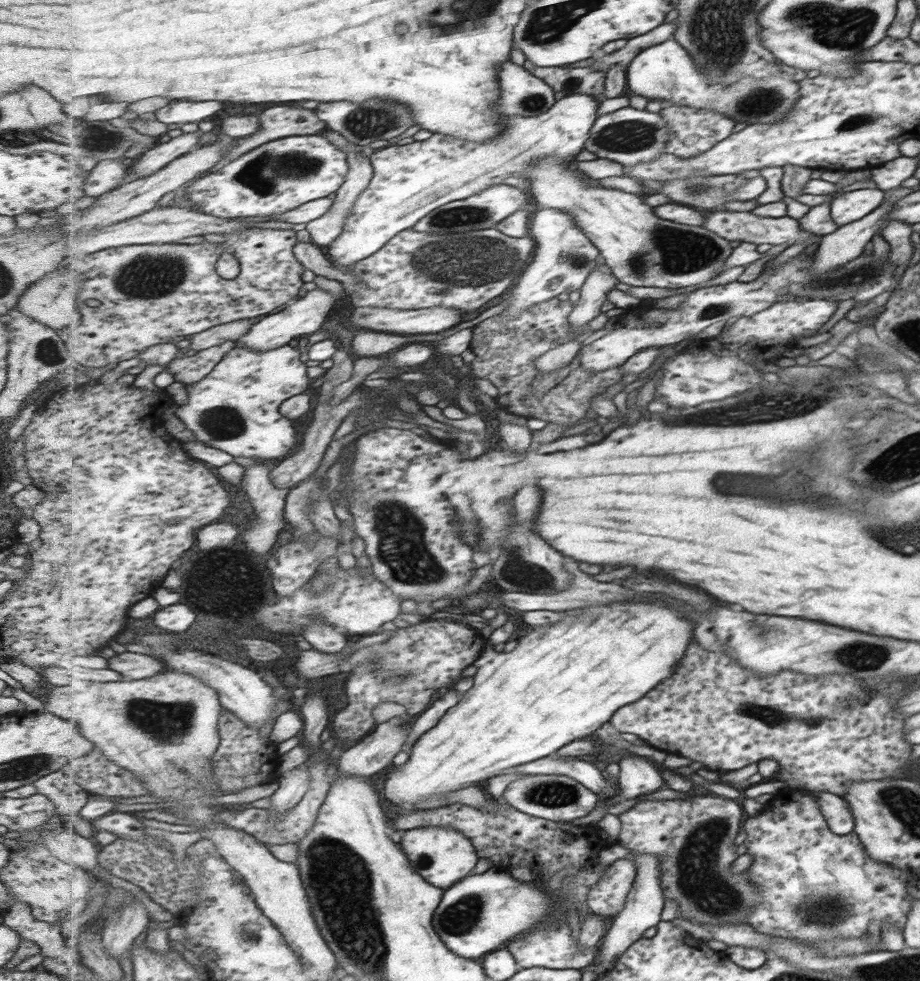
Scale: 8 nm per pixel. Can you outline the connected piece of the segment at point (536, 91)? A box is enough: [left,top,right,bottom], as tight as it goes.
[496,60,558,117]

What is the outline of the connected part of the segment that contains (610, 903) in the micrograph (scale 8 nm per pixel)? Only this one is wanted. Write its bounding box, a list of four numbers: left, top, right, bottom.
[586,860,638,917]

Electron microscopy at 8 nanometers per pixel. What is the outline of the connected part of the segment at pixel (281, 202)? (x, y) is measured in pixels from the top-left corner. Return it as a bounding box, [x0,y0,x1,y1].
[187,135,350,219]

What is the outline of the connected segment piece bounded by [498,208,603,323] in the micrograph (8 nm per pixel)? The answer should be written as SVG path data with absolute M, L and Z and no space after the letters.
M549 208L535 212L531 218L529 234L538 244L535 259L519 278L519 284L513 287L508 296L507 307L498 314L502 316L501 322L504 323L517 318L529 307L551 300L563 292L581 291L587 278L603 261L597 245L579 227L575 218L563 210Z

